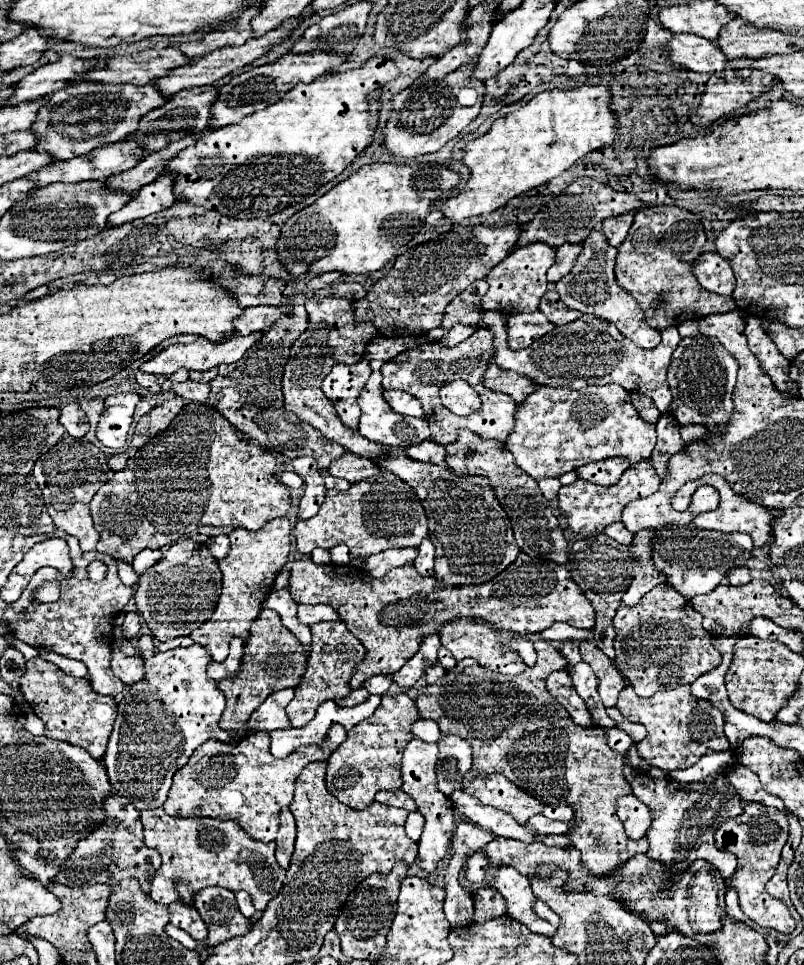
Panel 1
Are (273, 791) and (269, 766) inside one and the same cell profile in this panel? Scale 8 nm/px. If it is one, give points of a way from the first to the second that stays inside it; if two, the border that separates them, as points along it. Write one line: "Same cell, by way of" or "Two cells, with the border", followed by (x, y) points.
Same cell, by way of (277, 779)

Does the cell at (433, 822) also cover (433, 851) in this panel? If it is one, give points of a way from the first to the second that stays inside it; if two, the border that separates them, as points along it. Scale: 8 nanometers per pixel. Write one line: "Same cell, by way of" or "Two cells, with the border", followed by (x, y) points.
Same cell, by way of (429, 837)

